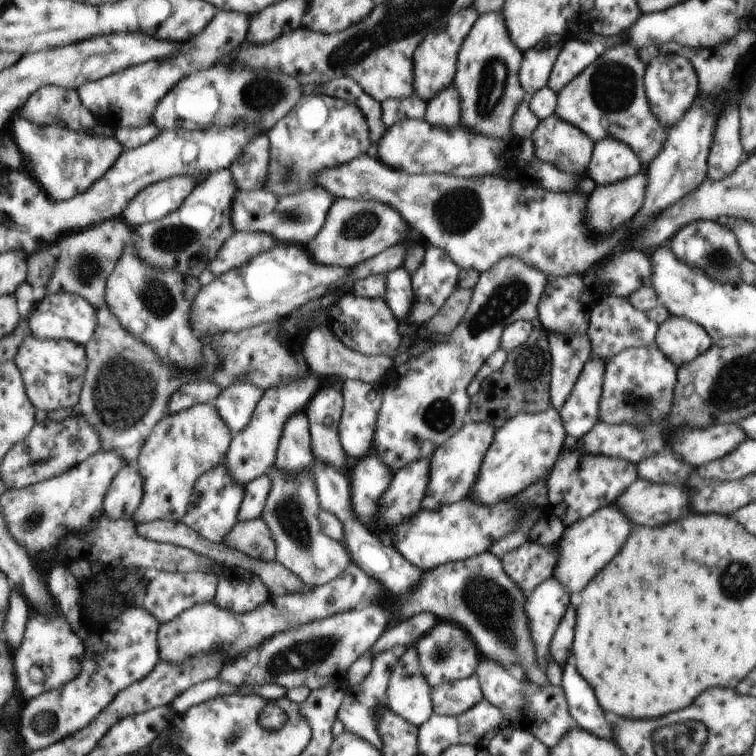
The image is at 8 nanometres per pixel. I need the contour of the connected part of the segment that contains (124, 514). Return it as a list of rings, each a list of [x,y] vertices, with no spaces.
[[[129,462],[107,492],[104,512],[111,520],[131,520],[143,505],[144,480],[138,462]]]

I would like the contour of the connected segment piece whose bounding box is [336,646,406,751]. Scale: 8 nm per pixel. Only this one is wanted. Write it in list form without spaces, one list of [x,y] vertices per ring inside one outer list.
[[[393,646],[389,650],[383,650],[383,652],[378,652],[375,656],[372,656],[369,674],[359,684],[346,687],[345,696],[343,696],[341,706],[339,706],[336,713],[337,719],[343,724],[344,732],[349,732],[356,738],[363,738],[365,742],[369,742],[377,751],[381,750],[383,744],[381,744],[381,738],[379,738],[379,734],[375,730],[375,720],[377,720],[375,712],[379,708],[383,708],[383,710],[387,708],[385,692],[387,684],[389,684],[391,670],[393,670],[393,664],[399,660],[405,650],[405,647]]]

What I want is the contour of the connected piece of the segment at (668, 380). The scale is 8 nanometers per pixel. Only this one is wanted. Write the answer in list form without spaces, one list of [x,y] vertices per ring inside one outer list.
[[[654,342],[648,346],[623,349],[605,362],[602,381],[602,397],[598,403],[598,421],[607,425],[623,423],[655,422],[665,424],[673,403],[675,365],[657,348]]]

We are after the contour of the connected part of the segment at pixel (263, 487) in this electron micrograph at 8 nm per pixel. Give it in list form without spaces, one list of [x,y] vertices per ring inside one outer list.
[[[271,469],[263,476],[255,478],[246,485],[246,498],[239,512],[239,521],[251,521],[262,518],[267,500],[271,494]]]

